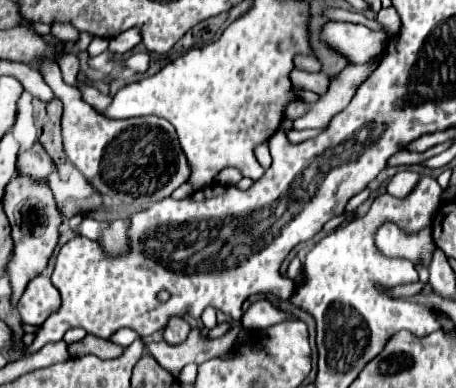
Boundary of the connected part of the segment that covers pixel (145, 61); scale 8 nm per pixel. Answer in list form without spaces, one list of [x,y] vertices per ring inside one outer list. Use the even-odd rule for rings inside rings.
[[[135,53],[133,57],[129,57],[129,59],[125,61],[125,65],[127,65],[129,69],[135,69],[135,71],[139,71],[139,73],[145,73],[145,71],[149,69],[149,61],[151,61],[149,53]]]

